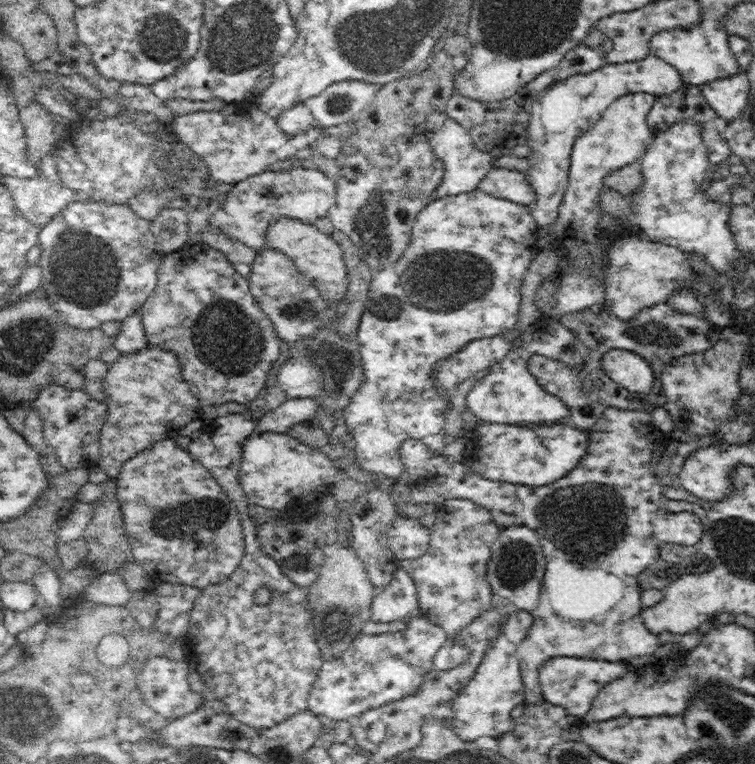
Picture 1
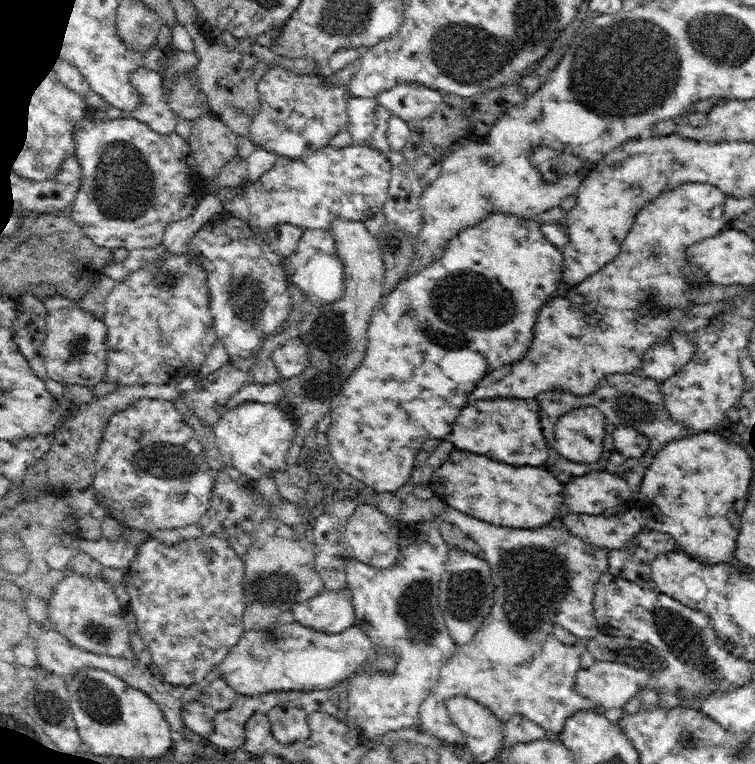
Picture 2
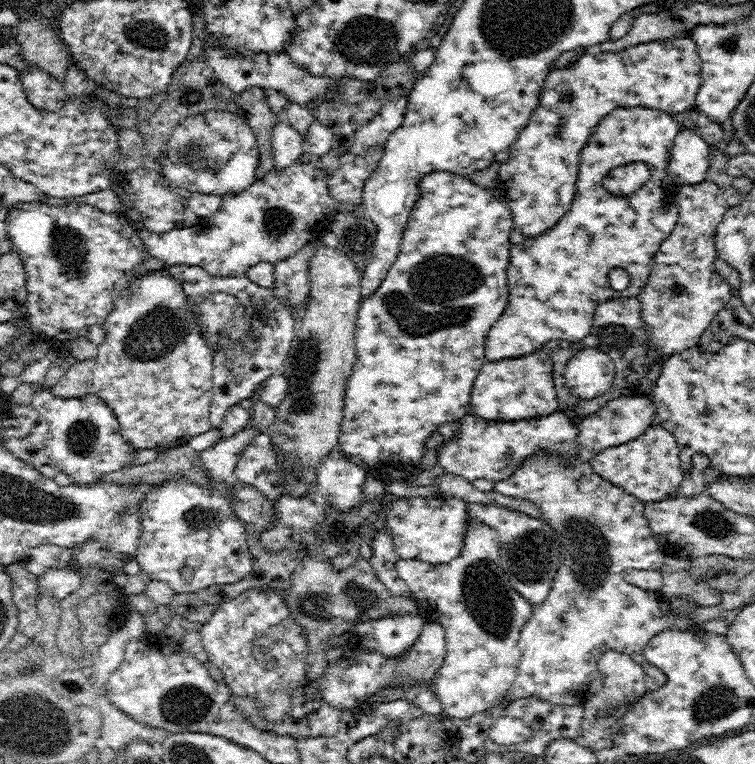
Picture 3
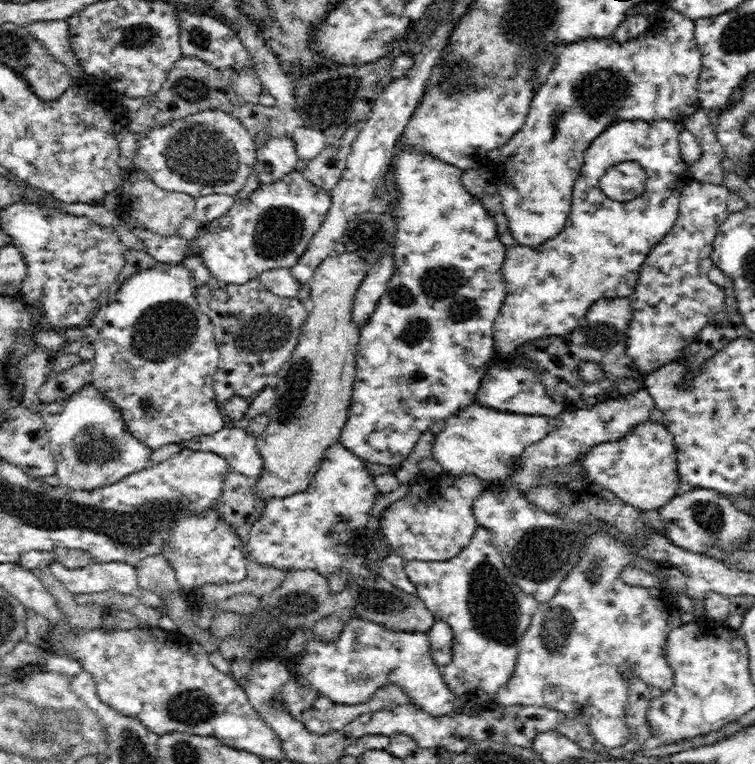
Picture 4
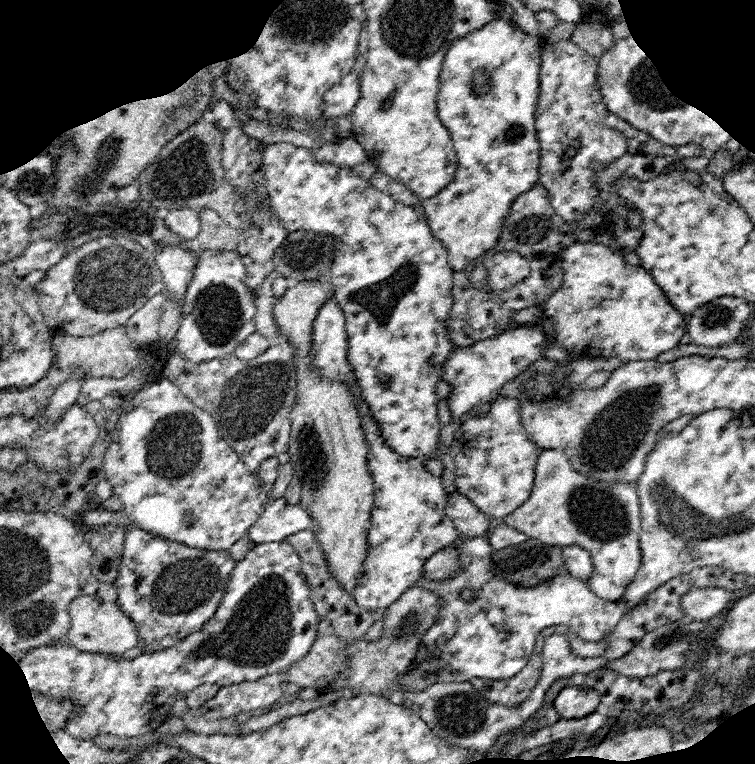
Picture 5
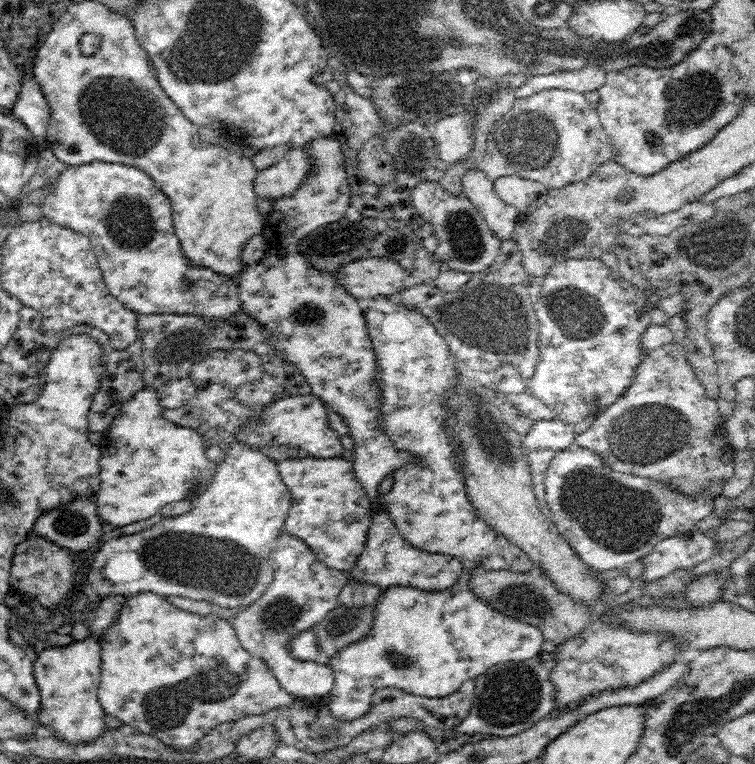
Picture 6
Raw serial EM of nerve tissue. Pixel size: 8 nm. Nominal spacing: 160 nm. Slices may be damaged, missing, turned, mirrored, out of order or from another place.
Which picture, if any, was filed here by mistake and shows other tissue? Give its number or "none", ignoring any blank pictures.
none

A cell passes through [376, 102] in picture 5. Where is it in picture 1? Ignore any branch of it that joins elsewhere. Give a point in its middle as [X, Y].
[568, 108]

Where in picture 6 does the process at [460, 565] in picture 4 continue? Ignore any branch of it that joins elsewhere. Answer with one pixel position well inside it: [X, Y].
[303, 590]

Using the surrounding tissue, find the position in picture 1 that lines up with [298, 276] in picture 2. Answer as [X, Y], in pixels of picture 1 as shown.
[271, 303]

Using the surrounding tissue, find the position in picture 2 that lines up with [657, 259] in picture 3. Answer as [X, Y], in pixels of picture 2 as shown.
[680, 344]

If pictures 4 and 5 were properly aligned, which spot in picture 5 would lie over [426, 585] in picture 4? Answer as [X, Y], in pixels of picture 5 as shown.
[525, 529]

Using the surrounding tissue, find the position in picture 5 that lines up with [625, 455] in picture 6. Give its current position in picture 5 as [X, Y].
[221, 589]

